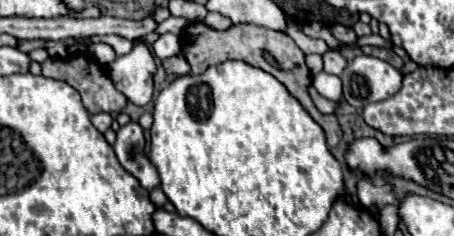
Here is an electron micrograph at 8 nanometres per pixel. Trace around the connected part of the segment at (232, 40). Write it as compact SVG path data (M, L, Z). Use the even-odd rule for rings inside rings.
M196 22L196 24L188 24L186 30L184 30L184 34L180 34L180 46L182 46L184 58L186 58L188 64L192 66L192 74L204 74L210 66L222 64L222 62L226 62L226 60L242 60L242 62L246 62L246 64L252 64L252 66L256 66L256 68L272 74L272 76L274 76L278 82L282 82L282 84L286 86L286 90L306 108L306 112L322 126L322 130L326 132L326 142L328 142L328 146L336 146L336 144L340 142L342 130L340 130L340 126L338 126L336 116L334 116L334 114L322 116L322 114L314 108L314 104L312 104L312 100L310 100L310 96L308 96L308 92L306 92L306 88L308 88L308 84L310 84L310 76L292 76L290 72L286 72L284 68L280 68L280 64L276 62L276 58L268 52L268 36L266 36L266 30L264 30L264 28L250 26L250 24L242 24L242 26L234 26L234 28L226 30L226 32L218 32L218 30L212 30L210 26L206 26L206 24L202 24L202 22Z

